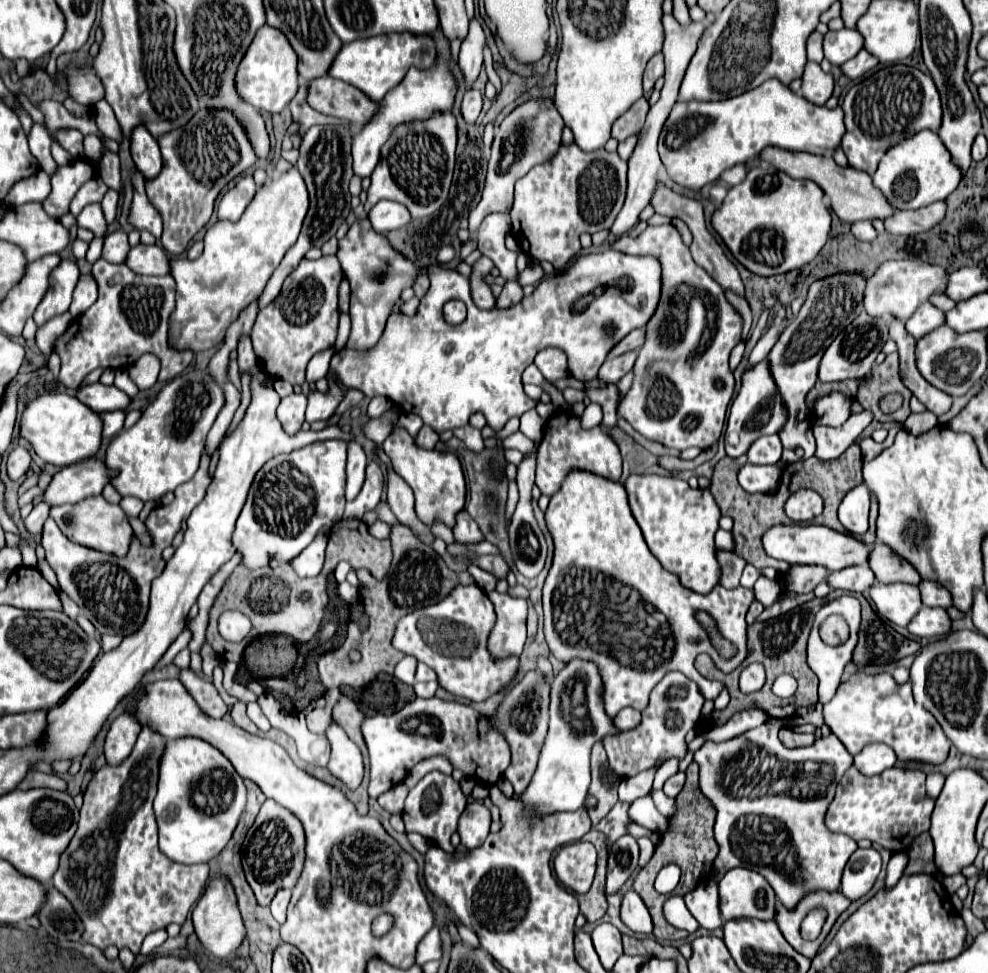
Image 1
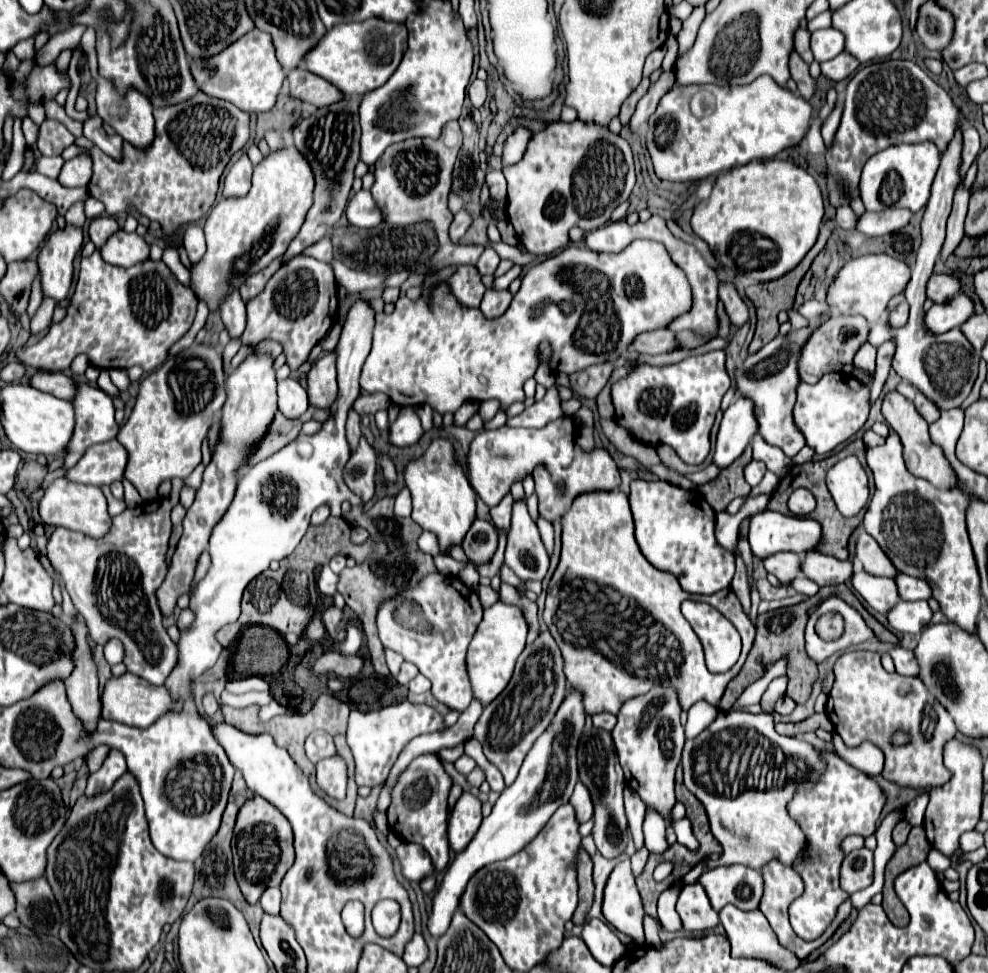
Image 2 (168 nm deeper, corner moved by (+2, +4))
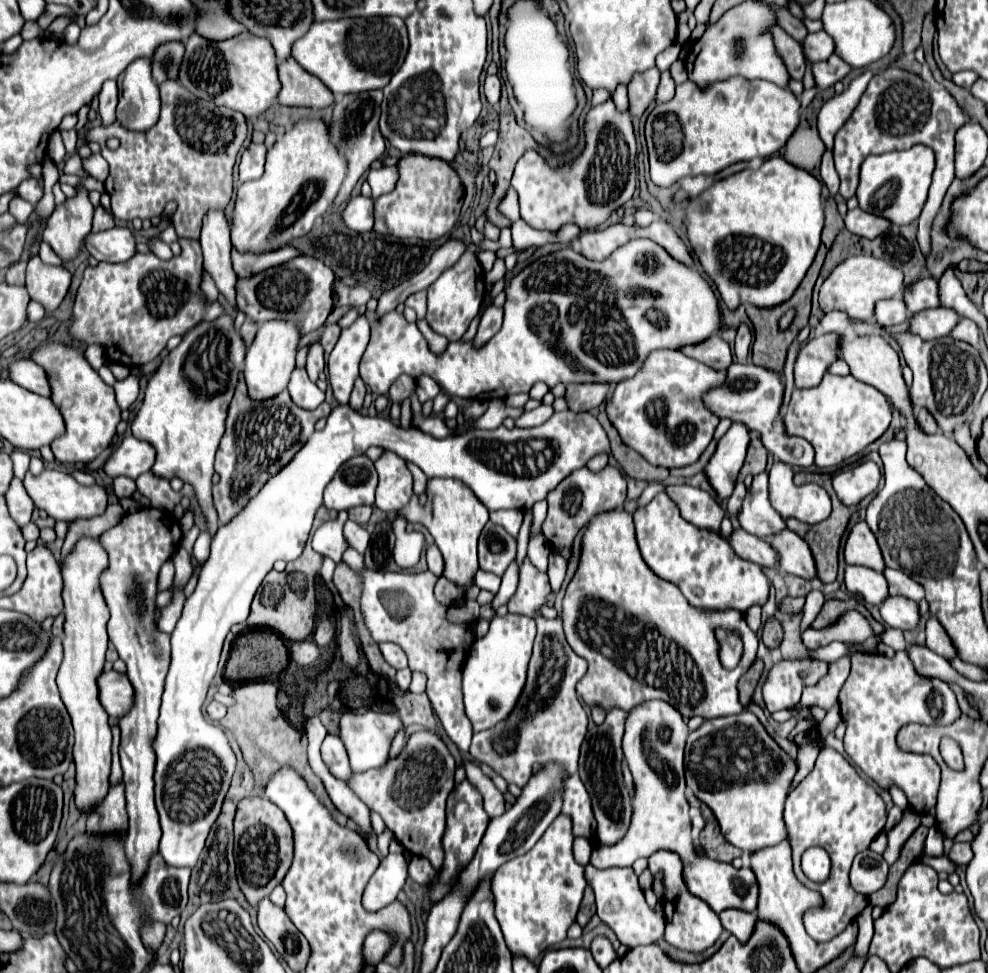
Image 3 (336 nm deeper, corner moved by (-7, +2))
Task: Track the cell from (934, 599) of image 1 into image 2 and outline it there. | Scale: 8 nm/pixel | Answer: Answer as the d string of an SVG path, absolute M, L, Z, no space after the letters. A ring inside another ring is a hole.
M897 574L895 582L899 586L899 596L903 600L929 600L933 596L931 586L927 586L923 578L911 578L907 574Z

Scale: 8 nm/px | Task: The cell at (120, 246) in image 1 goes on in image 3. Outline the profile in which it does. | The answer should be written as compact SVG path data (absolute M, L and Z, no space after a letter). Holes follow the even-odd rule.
M102 206L96 208L94 212L94 226L92 226L92 232L100 232L100 230L108 230L114 226L114 218L110 212L106 212Z

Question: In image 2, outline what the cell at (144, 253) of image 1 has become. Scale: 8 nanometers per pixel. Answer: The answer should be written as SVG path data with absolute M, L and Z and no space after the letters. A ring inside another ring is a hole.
M119 230L101 248L101 256L109 264L129 268L149 258L149 244L137 232L127 234L125 230Z

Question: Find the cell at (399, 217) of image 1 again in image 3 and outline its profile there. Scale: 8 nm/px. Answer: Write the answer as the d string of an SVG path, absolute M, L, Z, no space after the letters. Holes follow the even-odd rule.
M354 196L340 216L342 222L354 232L370 232L374 226L374 202L366 196Z

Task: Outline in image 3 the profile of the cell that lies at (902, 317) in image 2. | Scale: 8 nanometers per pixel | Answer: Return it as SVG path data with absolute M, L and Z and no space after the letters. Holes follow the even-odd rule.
M894 296L888 300L878 300L878 304L876 304L876 322L878 324L892 326L892 324L902 324L906 320L908 320L908 310L900 296Z

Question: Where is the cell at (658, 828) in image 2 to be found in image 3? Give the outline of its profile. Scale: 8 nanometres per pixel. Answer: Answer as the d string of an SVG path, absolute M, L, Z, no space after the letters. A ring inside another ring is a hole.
M660 850L648 858L648 870L652 876L658 872L662 874L664 880L664 896L662 896L662 908L664 908L664 918L666 918L666 930L664 930L664 942L670 946L676 946L684 952L704 952L710 948L718 936L722 934L722 926L718 920L718 914L708 908L708 904L696 896L692 896L682 880L682 862L676 854L668 850Z

